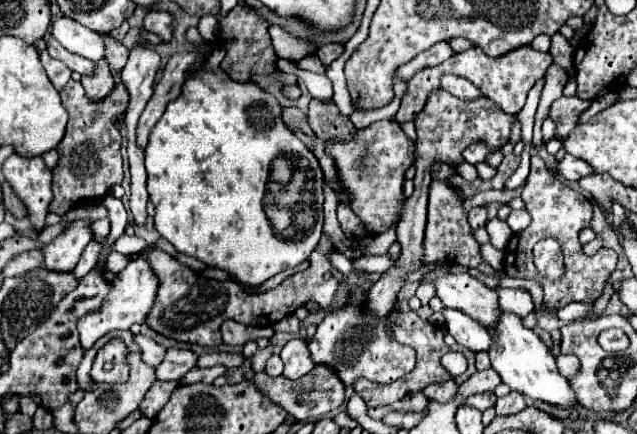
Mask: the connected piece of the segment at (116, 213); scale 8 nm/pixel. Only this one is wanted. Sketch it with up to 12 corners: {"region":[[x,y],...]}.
{"region":[[107,194],[101,202],[109,210],[111,232],[103,246],[113,246],[123,236],[127,212],[123,202]]}

